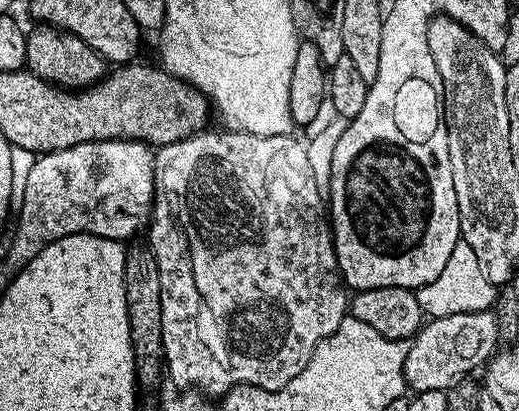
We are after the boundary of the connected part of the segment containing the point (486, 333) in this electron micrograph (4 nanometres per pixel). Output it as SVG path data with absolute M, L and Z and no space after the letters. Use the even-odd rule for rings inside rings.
M493 311L461 312L427 319L418 335L409 341L402 357L405 387L415 393L428 390L446 392L461 379L474 374L489 361L499 347ZM410 347L410 348L409 348Z

